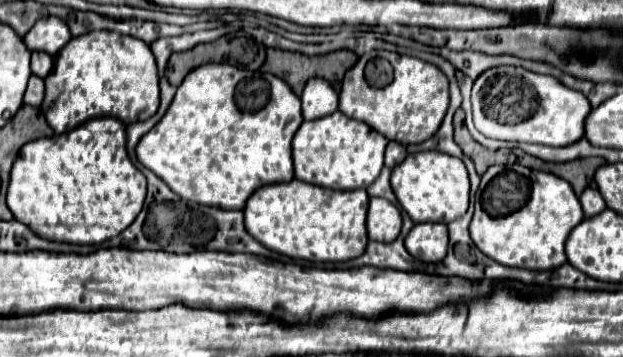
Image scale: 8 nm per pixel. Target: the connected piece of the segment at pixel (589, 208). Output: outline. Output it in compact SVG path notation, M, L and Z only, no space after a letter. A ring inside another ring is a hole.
M586 188L580 196L580 202L582 202L582 210L584 210L586 218L592 218L592 216L600 214L602 210L606 210L606 202L604 202L602 194L594 188Z

